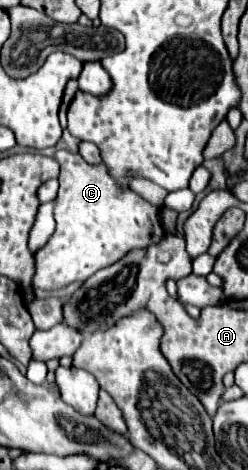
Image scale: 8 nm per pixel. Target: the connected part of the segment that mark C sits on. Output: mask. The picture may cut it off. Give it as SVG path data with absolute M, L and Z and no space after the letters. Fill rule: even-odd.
M58 150L54 158L60 164L60 188L54 200L56 230L48 244L34 254L34 288L58 290L76 280L84 282L94 272L116 264L128 252L146 250L162 240L160 208L130 188L120 186L104 162L88 164L78 152L68 150Z

